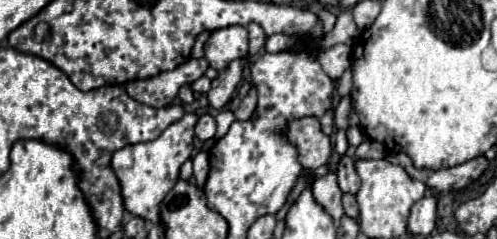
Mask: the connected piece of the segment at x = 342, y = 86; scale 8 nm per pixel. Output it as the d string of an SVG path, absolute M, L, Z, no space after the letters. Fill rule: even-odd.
M349 68L339 77L339 81L337 81L337 93L341 97L345 97L345 95L351 93L351 75L353 75L353 71Z

